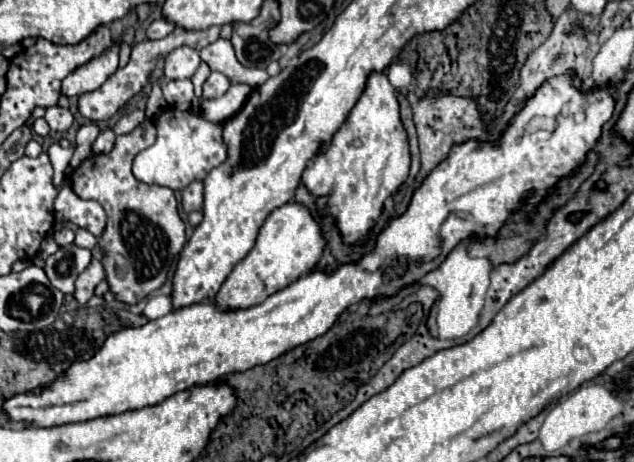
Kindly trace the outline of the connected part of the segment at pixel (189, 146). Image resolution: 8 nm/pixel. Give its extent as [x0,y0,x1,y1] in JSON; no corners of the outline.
[132,107,226,191]

